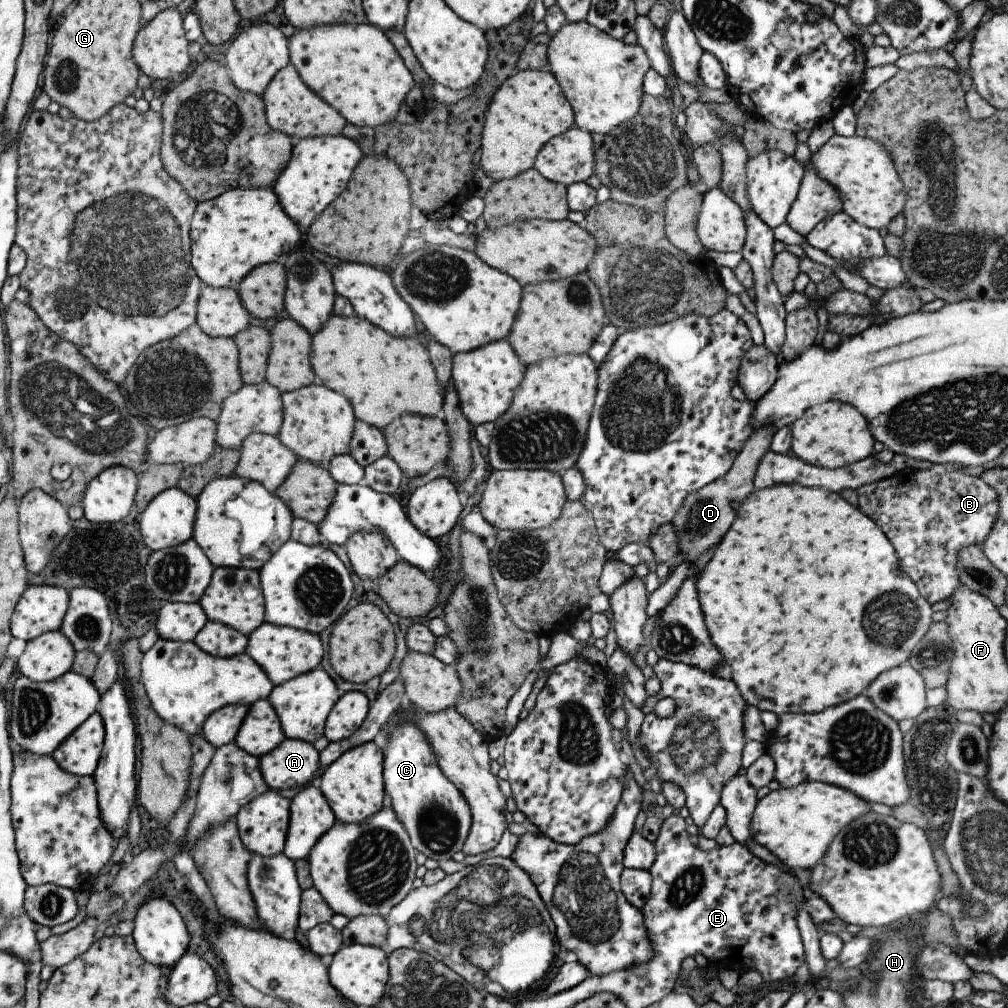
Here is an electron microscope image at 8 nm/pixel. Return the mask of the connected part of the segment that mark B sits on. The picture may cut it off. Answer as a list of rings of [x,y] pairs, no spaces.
[[[932,463],[927,470],[911,472],[905,480],[893,474],[855,490],[856,507],[881,529],[893,547],[900,570],[916,584],[921,598],[930,605],[953,594],[960,583],[955,566],[957,549],[967,545],[979,546],[998,513],[998,498],[994,490],[979,477],[963,474],[961,466],[959,470],[956,467],[951,463]]]

